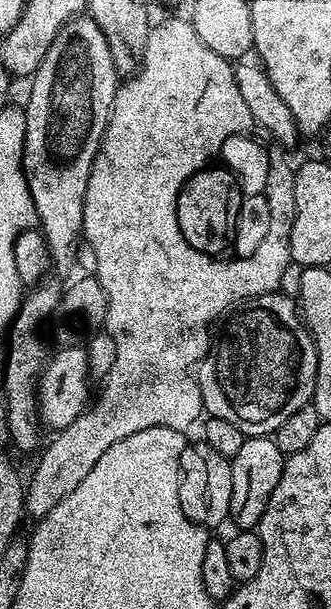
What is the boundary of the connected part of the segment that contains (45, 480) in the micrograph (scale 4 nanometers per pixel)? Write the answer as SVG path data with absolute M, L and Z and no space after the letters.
M190 19L163 20L160 24L158 21L147 35L143 60L139 63L138 71L130 78L124 79L115 92L115 97L111 103L111 113L107 119L107 125L91 167L89 180L85 186L82 239L85 241L86 247L87 244L91 247L91 256L95 259L93 275L95 279L101 282L101 290L105 290L105 302L107 303L105 331L113 338L113 346L115 347L113 366L109 370L109 374L102 377L103 389L99 392L99 401L96 404L94 401L72 424L65 426L65 430L54 433L50 437L52 440L48 442L47 449L43 452L43 457L36 462L35 473L32 474L31 480L29 476L29 483L26 485L23 494L23 510L28 517L32 516L32 521L43 520L45 514L49 514L49 510L53 510L53 506L57 506L57 502L61 502L61 498L65 498L65 494L69 494L77 486L77 482L81 482L81 478L85 478L85 474L89 474L89 470L93 470L93 466L97 466L97 458L101 458L101 454L105 454L105 450L109 450L111 446L121 442L129 434L137 434L141 430L149 430L150 428L168 428L169 430L186 433L190 424L196 423L195 425L198 425L205 409L201 398L201 390L199 389L199 381L193 373L196 371L199 361L206 356L209 347L209 335L207 336L207 332L203 328L209 327L219 315L222 317L224 314L230 313L232 309L250 300L251 297L263 296L267 292L276 291L281 282L281 274L285 271L285 266L292 262L291 231L293 230L293 214L297 210L293 199L295 168L292 165L283 164L284 153L279 150L270 153L271 165L268 173L271 175L270 195L274 217L271 220L271 233L263 241L263 248L258 259L243 264L226 265L223 268L218 264L212 264L210 260L203 259L203 256L198 256L196 252L190 251L188 247L184 247L183 240L179 238L176 232L175 219L171 216L171 210L172 204L175 204L175 189L178 188L182 176L186 175L188 171L198 173L202 170L210 162L211 155L215 156L220 151L225 138L240 131L239 120L250 121L251 115L249 114L249 106L245 106L245 98L241 98L241 90L237 90L237 78L235 77L232 61L221 58L221 54L213 54L213 50L209 50L209 46L205 46L205 42L201 42L201 38L197 38Z

